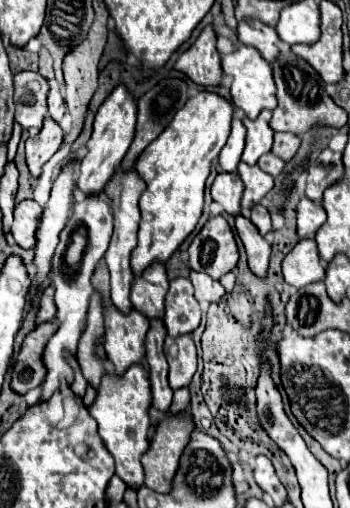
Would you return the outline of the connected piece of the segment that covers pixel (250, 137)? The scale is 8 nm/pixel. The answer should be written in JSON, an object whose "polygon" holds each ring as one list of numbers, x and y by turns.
{"polygon":[[264,110,256,120,250,120,248,116,242,116,242,122,246,126,246,148,242,154,242,160,246,164,256,164,258,158,272,148,272,136,274,130,268,126,272,112]]}

